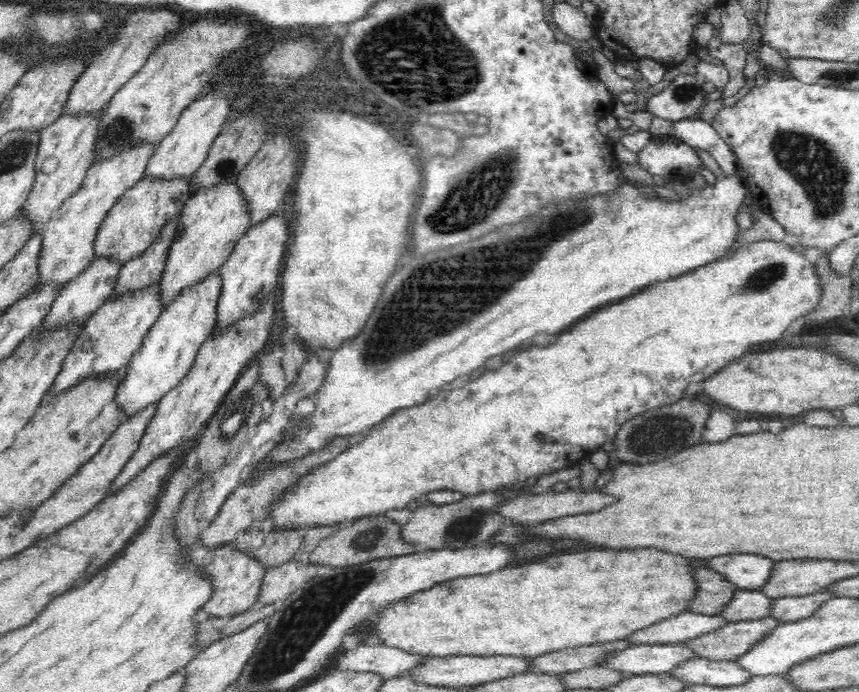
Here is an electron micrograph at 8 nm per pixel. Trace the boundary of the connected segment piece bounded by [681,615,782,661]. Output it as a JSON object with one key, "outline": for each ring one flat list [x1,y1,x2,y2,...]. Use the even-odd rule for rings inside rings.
{"outline":[[773,616,764,619,745,620,740,622,728,621,724,626,711,630,699,637,681,642,691,648,696,656,708,660,734,661,744,654,751,646,759,641,766,633,782,623]]}

